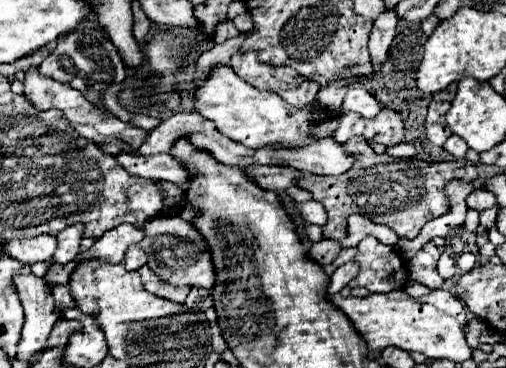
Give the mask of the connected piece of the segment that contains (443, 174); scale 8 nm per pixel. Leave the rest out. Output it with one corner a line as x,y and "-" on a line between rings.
350,138
344,144
346,154
352,154
354,164
340,176
316,176
308,172
298,174
296,186
308,190
316,202
328,212
328,222
322,226
324,238
344,240
346,220
350,214
360,214
376,224
392,228
400,238
416,238
422,226
445,214
444,184
456,178
472,182
478,177
476,168
465,159
454,162
424,162
416,158
392,158
376,154
364,138

